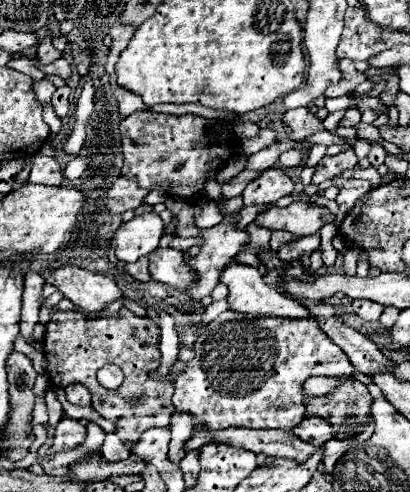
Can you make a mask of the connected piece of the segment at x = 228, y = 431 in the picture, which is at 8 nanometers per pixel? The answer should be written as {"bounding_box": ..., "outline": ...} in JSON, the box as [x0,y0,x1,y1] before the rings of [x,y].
{"bounding_box":[185,428,317,460],"outline":[[[223,428],[223,430],[197,430],[185,444],[185,450],[197,450],[209,442],[223,442],[267,456],[285,456],[305,460],[317,448],[299,440],[293,432],[285,430],[255,430],[255,428]]]}

